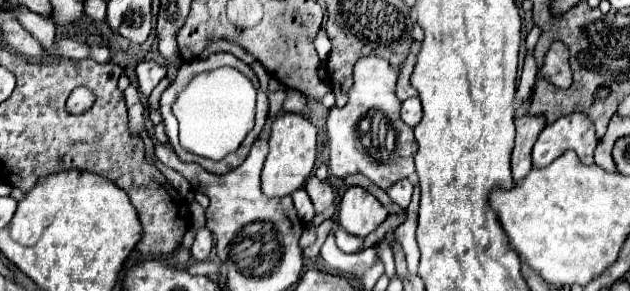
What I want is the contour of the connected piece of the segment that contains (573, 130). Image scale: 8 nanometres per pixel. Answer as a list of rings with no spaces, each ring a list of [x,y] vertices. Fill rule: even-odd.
[[[570,113],[544,127],[532,151],[534,167],[546,167],[564,151],[574,149],[584,165],[594,165],[594,149],[598,145],[594,123],[582,113]]]

